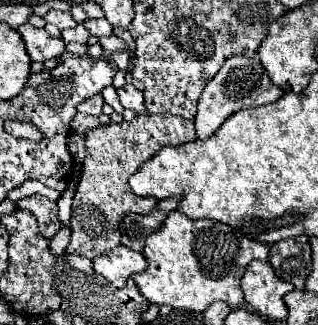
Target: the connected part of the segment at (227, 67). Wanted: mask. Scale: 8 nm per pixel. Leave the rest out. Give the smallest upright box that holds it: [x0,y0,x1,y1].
[194,56,284,140]

